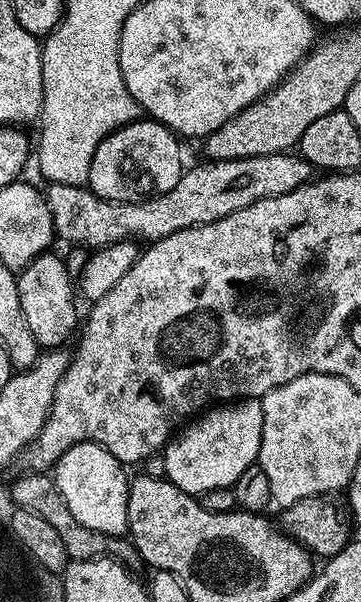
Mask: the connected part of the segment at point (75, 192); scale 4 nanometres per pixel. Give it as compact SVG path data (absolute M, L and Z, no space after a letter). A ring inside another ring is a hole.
M295 151L249 159L204 160L202 164L184 168L179 182L169 192L143 201L107 201L82 185L48 184L45 196L55 232L75 245L88 245L91 251L132 239L150 243L177 231L225 219L225 215L233 215L233 211L241 211L266 197L285 195L313 177L311 164Z

